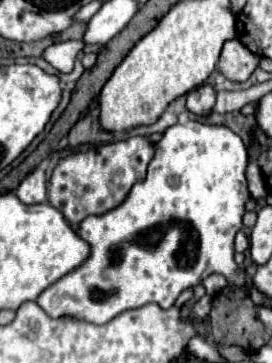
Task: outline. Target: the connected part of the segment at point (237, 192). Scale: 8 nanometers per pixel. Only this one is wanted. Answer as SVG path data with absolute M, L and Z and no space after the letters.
M187 120L187 122L179 122L171 128L165 130L163 138L155 144L155 156L153 160L149 162L149 170L147 170L147 176L145 180L133 184L131 192L127 194L127 198L123 200L123 204L119 204L117 208L101 214L101 216L87 216L79 228L77 228L77 234L91 246L91 254L89 258L77 266L75 270L71 270L69 274L65 274L63 278L59 278L55 284L51 284L39 298L37 298L37 304L51 316L51 318L63 318L63 316L71 316L75 320L83 320L83 322L89 322L89 324L107 324L111 322L115 316L119 316L121 312L125 310L131 310L131 308L141 308L145 304L159 304L161 308L171 308L177 300L177 296L187 290L187 288L193 288L197 284L201 284L201 280L205 280L207 276L211 276L213 272L215 274L223 274L227 278L229 284L237 286L237 288L243 288L247 286L249 282L249 276L245 272L243 266L239 266L235 262L235 234L243 228L243 214L245 214L245 202L249 200L249 188L247 188L247 178L245 178L245 170L247 170L247 164L249 164L249 154L247 154L247 146L243 144L243 140L227 126L217 126L217 124L203 124L203 122L197 122L197 120Z

